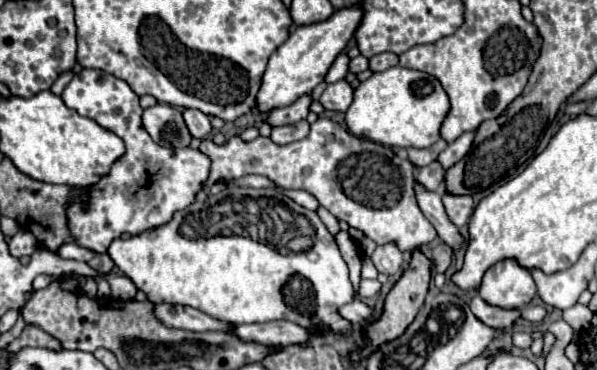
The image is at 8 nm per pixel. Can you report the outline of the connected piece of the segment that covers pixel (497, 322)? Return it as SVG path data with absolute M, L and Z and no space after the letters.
M475 296L469 306L475 318L479 318L485 326L491 326L495 330L505 330L519 318L519 310L503 310L497 306L489 306L485 300L481 300L481 296Z

